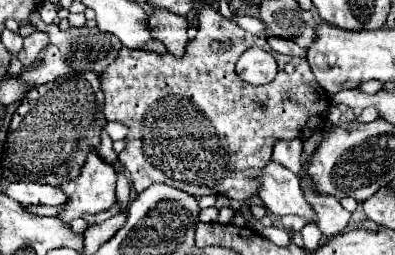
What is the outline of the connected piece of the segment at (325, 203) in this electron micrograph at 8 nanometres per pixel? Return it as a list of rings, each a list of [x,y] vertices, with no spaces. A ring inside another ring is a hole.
[[[304,167],[300,171],[300,183],[302,183],[302,189],[304,189],[304,195],[306,195],[308,203],[316,211],[318,227],[320,227],[322,235],[328,237],[328,239],[332,239],[334,235],[340,235],[348,227],[348,223],[350,223],[350,213],[340,205],[338,199],[328,197],[328,195],[318,195],[312,189],[310,179],[306,177]]]

